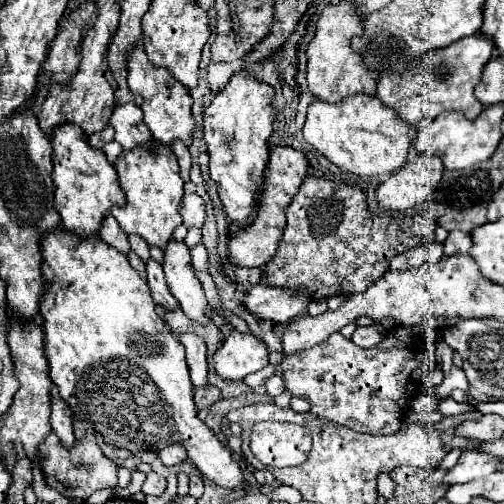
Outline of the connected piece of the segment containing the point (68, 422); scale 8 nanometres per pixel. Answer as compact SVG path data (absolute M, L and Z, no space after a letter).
M52 396L52 414L50 424L56 436L60 438L64 448L72 448L76 442L74 430L72 430L72 410L66 406L66 402L58 396Z

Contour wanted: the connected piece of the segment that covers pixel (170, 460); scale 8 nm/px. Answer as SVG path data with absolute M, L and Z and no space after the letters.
M168 446L166 450L160 452L160 460L166 466L176 466L186 460L186 452L182 450L182 446Z

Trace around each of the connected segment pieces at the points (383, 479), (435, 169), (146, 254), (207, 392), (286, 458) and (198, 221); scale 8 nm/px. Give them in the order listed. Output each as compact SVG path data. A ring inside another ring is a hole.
M378 474L378 494L388 498L394 490L394 482L388 478L388 474Z
M412 154L408 162L392 176L388 176L376 190L376 202L382 210L408 210L422 204L438 186L442 178L442 160L434 154Z
M128 236L128 242L130 242L132 250L134 250L144 262L150 260L150 246L148 246L146 242L142 242L142 238L138 238L138 236Z
M204 386L204 388L196 388L194 390L194 400L196 400L198 408L210 408L220 398L222 396L220 396L220 390L216 386Z
M258 422L250 440L254 456L272 468L302 464L312 444L310 432L292 422Z
M192 192L192 194L186 194L184 196L184 202L182 202L182 210L180 210L180 214L182 214L182 218L184 218L184 226L186 228L202 228L202 224L204 224L204 220L206 220L206 212L204 212L204 200L196 194L196 192Z

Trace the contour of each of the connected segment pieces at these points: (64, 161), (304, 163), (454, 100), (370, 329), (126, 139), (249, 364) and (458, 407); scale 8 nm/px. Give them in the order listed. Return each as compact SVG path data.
M62 124L56 128L56 132L52 132L52 180L56 186L54 206L62 216L62 230L76 234L80 238L88 238L100 232L104 218L110 214L114 206L126 204L126 196L118 184L116 170L106 160L104 152L90 148L86 138L82 136L82 130L72 124Z
M288 146L270 148L270 160L264 170L264 190L262 190L262 198L258 204L258 214L254 216L252 224L240 228L234 236L230 236L230 242L228 242L228 260L234 266L258 268L272 260L272 256L278 250L278 244L280 244L280 238L284 232L284 224L286 224L284 210L290 206L300 184L304 182L306 170L308 170L308 160L302 152L288 148Z
M466 36L442 50L430 50L418 66L402 74L384 74L378 82L378 98L384 106L398 112L398 118L416 126L422 118L436 118L442 110L458 110L466 118L476 118L482 104L474 98L474 86L480 82L484 64L494 56L492 42L482 36Z
M370 324L370 326L356 328L352 334L352 342L360 348L372 348L384 338L384 334L386 334L386 328L382 324Z
M130 102L116 106L110 124L116 130L116 142L120 142L124 150L150 144L152 140L152 134L142 120L142 110L138 106L132 106Z
M230 332L214 354L214 370L224 380L244 380L268 364L266 344L242 332Z
M444 398L438 402L438 412L442 416L450 416L450 414L464 414L466 410L470 410L470 404L458 404L452 398Z

